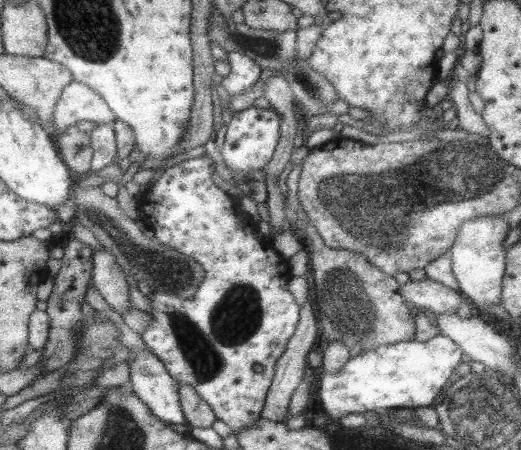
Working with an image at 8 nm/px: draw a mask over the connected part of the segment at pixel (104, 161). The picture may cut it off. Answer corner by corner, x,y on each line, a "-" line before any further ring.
114,123
100,124
91,134
95,152
92,173
95,173
119,161
120,143

